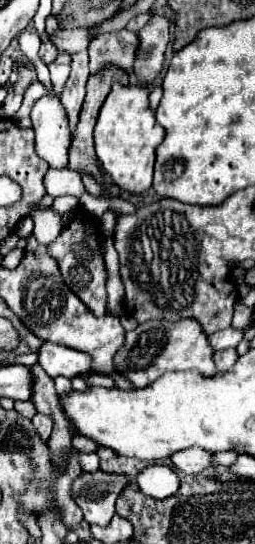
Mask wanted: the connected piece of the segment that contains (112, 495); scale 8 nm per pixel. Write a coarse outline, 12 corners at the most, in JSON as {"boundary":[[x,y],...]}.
{"boundary":[[82,472],[72,500],[88,524],[108,526],[128,486],[122,474]]}

